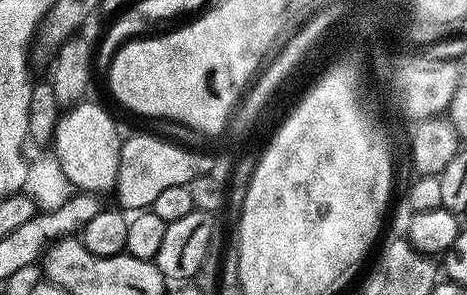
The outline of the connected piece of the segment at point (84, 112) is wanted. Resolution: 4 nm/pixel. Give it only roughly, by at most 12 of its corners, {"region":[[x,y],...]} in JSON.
{"region":[[101,106],[62,114],[53,154],[76,190],[119,184],[121,136]]}

